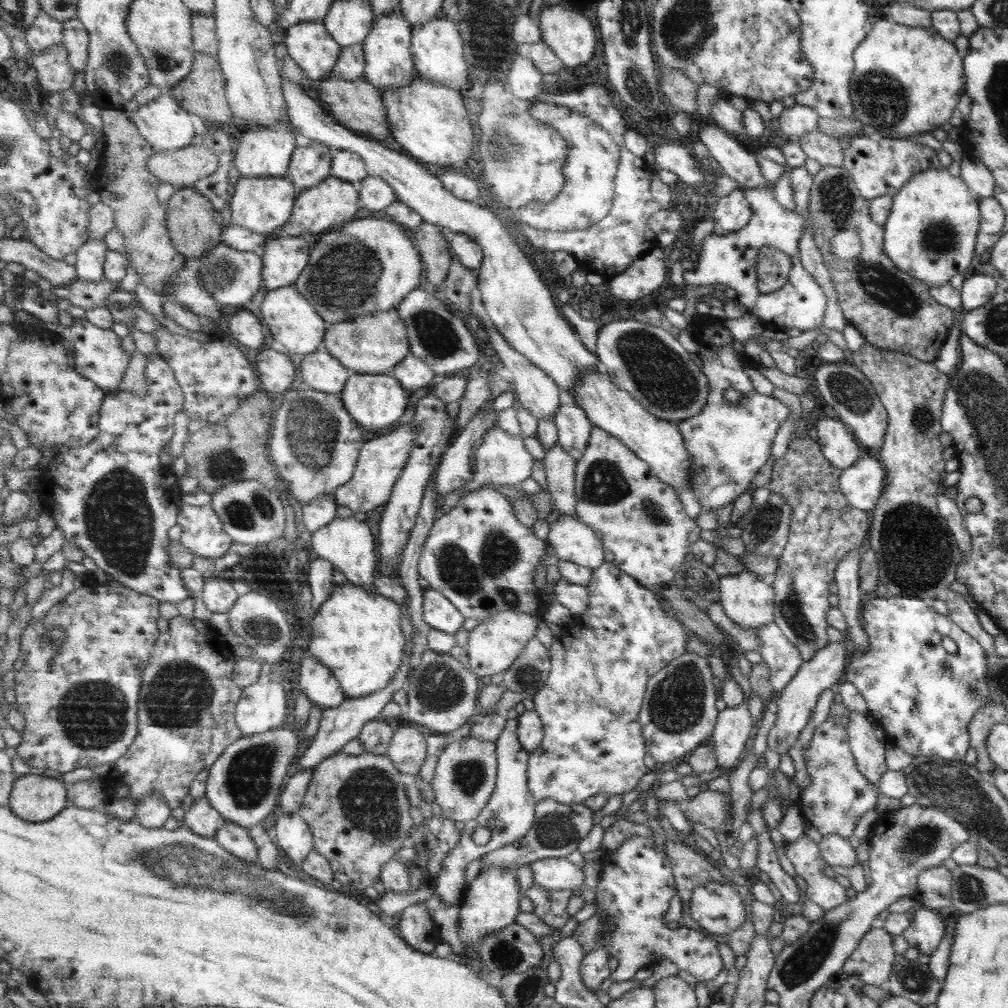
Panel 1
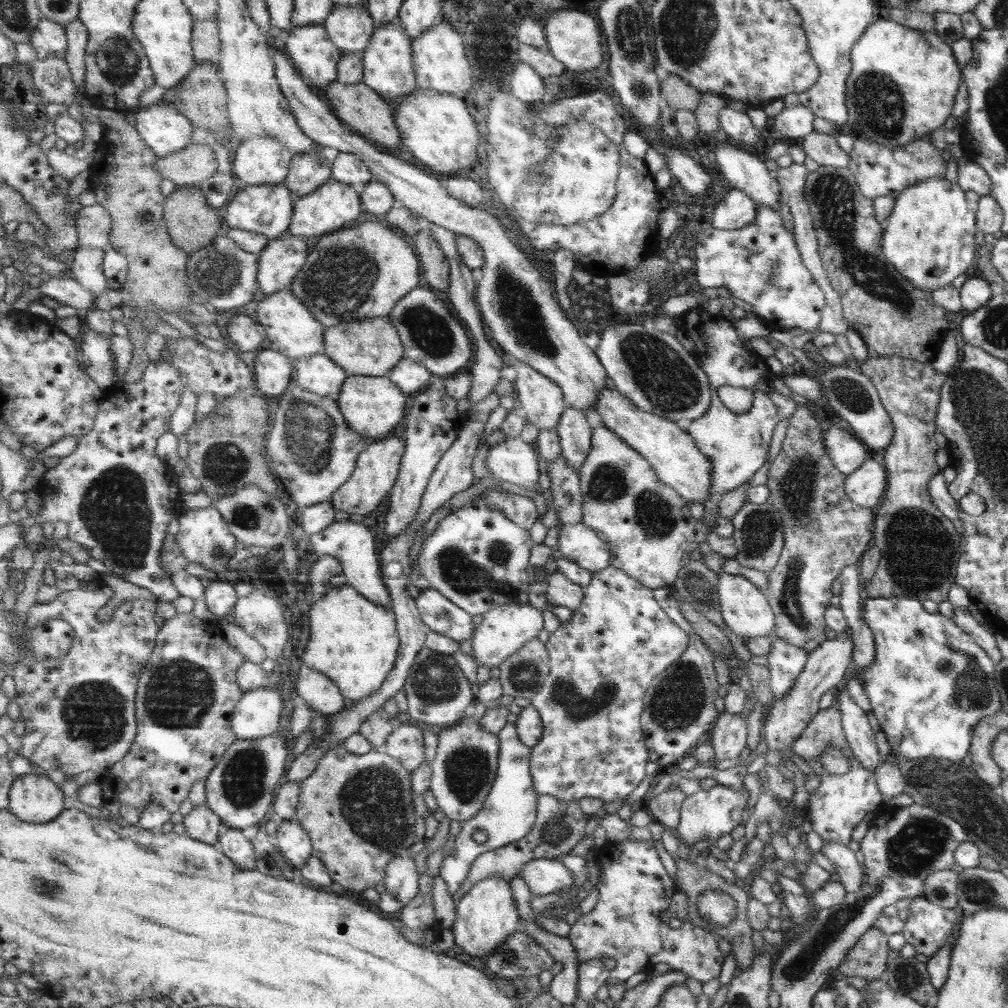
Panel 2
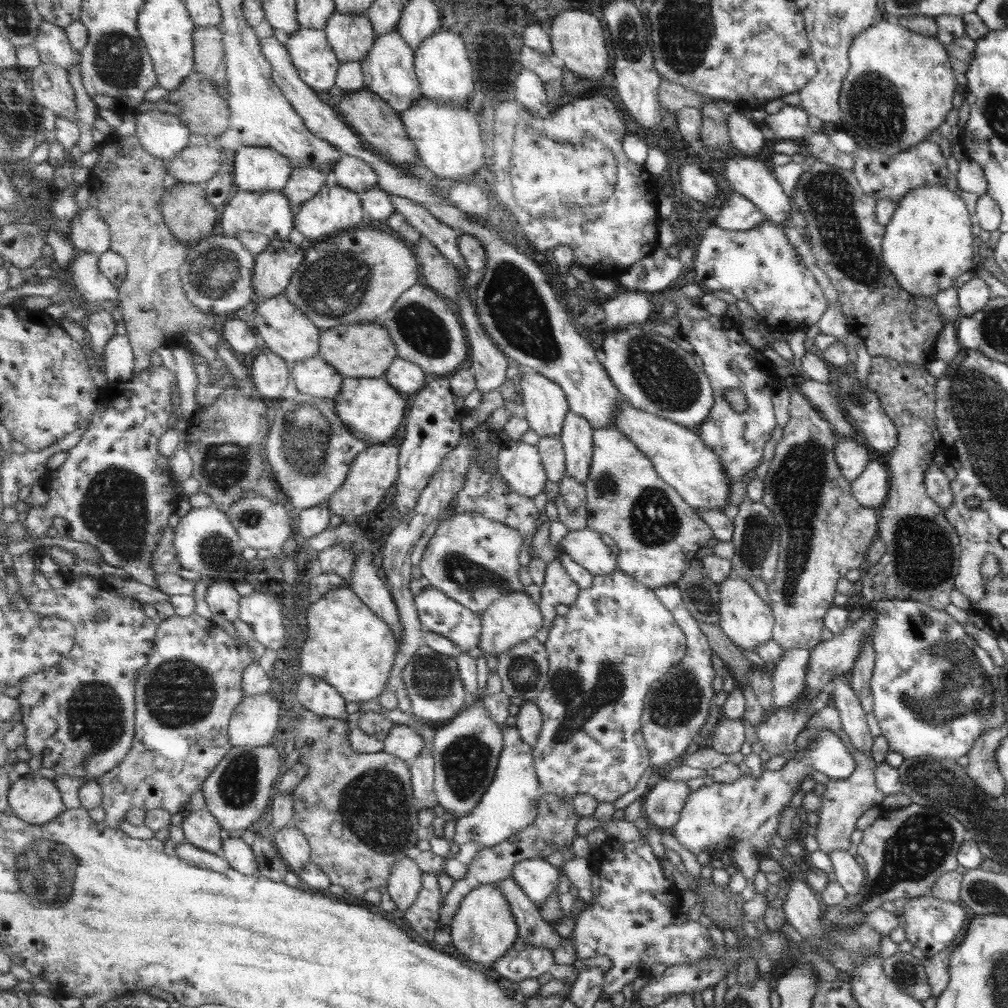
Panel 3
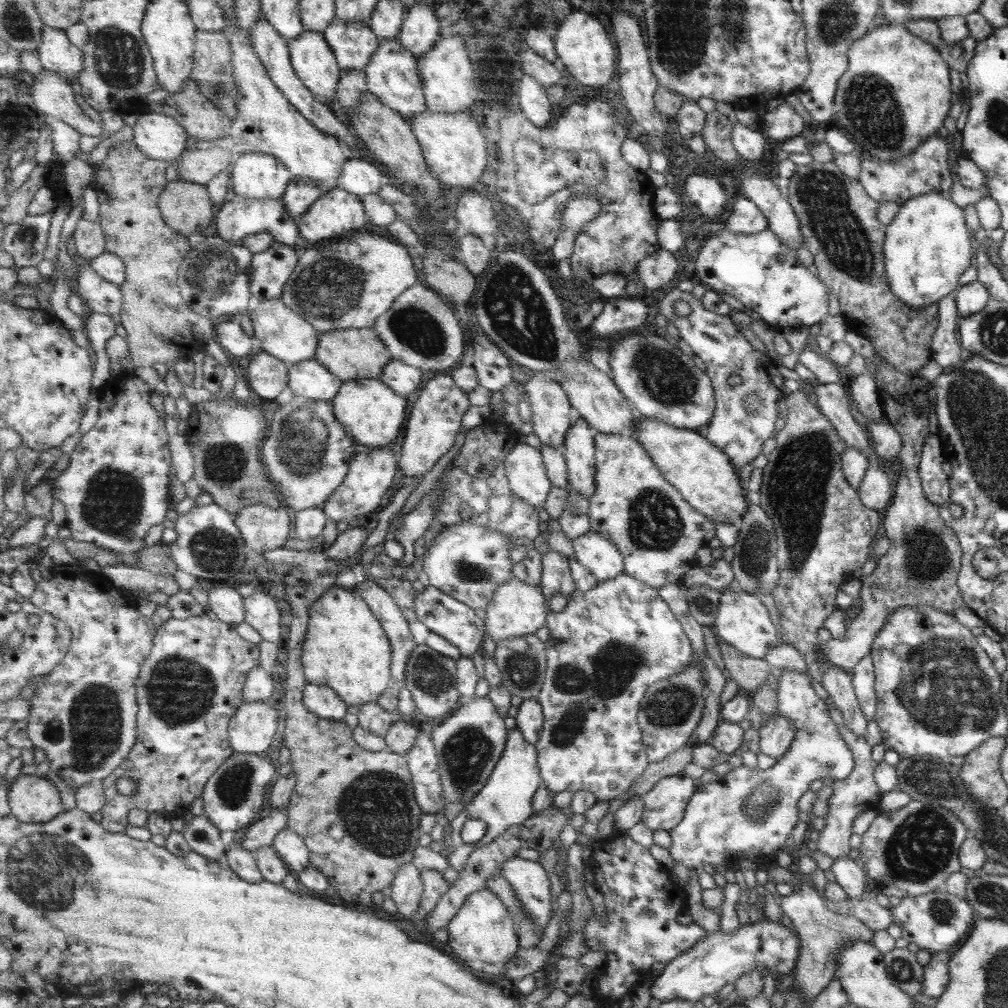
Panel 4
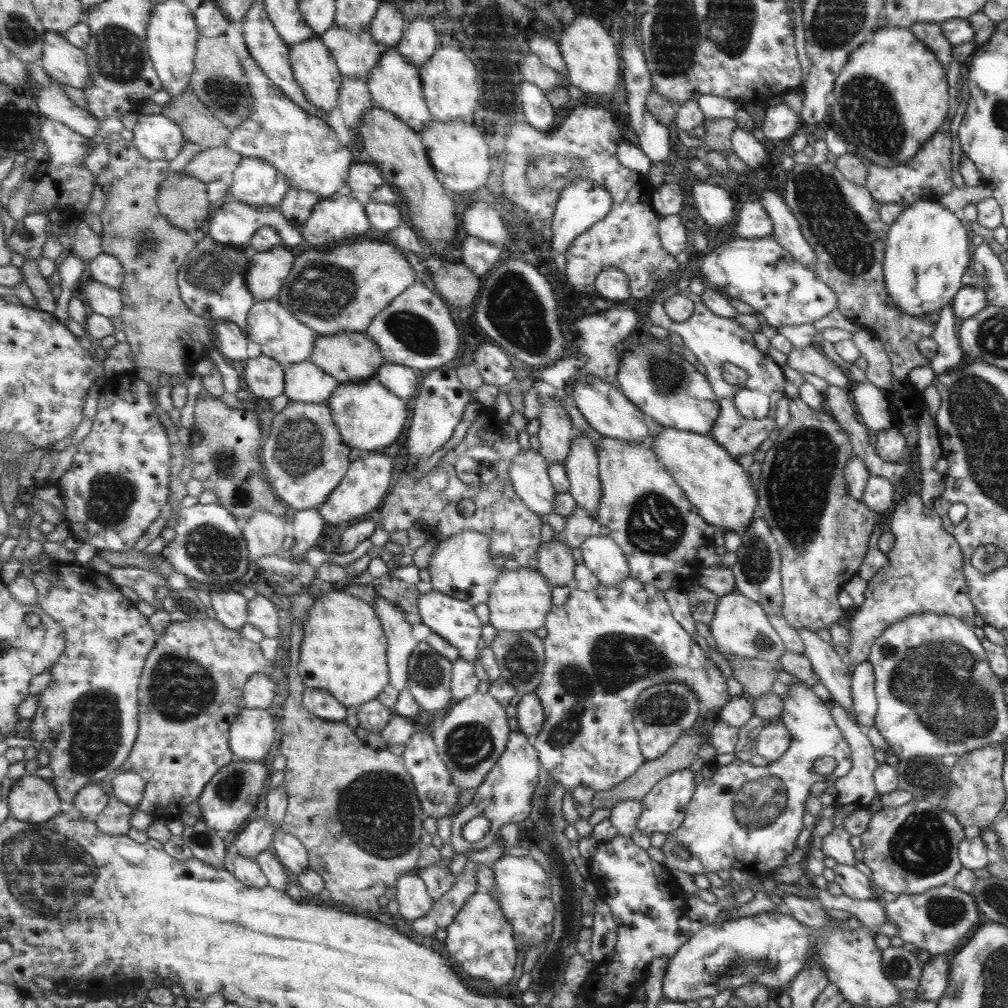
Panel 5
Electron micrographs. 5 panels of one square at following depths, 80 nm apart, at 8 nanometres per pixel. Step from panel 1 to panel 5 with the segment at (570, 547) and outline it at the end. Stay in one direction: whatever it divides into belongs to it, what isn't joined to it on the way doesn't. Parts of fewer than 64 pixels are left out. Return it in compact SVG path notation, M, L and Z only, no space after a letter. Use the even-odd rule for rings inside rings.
M591 535L587 537L585 544L580 549L584 564L595 573L601 583L614 587L630 577L631 568L626 554L623 553L619 544L615 543L615 540L610 535Z

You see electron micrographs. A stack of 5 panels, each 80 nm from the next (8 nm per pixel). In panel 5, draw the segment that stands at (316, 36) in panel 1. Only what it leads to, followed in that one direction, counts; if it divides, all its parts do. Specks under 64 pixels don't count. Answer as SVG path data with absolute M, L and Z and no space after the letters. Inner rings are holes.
M313 38L303 44L290 45L290 61L295 80L301 84L307 100L311 101L312 105L323 109L326 113L331 112L335 106L339 106L344 76L333 53L320 38Z

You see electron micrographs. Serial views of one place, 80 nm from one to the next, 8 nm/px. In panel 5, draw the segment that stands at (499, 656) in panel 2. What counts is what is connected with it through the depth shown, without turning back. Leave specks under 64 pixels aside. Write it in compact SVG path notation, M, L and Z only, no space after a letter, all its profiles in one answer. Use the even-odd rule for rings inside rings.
M520 566L517 570L503 570L503 574L495 583L487 602L490 611L490 624L497 632L535 631L544 628L547 616L554 605L552 586L546 576L538 570Z

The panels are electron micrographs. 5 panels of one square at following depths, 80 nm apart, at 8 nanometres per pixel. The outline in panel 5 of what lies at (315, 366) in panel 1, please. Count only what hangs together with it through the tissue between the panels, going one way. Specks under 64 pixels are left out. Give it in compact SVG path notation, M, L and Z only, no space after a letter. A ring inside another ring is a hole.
M313 360L293 363L286 372L285 396L290 401L325 403L333 395L340 382L315 364Z

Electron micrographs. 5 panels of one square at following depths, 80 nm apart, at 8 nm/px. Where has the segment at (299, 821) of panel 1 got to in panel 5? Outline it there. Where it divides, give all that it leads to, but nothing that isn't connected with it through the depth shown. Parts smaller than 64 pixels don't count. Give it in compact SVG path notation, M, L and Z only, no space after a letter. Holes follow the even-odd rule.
M277 831L271 849L294 878L310 868L311 860L307 847L293 833Z

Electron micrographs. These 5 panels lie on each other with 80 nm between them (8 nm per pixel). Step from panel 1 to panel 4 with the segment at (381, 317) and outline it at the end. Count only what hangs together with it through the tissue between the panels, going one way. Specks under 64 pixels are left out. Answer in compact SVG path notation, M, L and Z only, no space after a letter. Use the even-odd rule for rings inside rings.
M346 328L327 331L319 334L318 352L316 358L324 367L330 369L341 380L380 379L384 368L393 359L382 336L373 328Z

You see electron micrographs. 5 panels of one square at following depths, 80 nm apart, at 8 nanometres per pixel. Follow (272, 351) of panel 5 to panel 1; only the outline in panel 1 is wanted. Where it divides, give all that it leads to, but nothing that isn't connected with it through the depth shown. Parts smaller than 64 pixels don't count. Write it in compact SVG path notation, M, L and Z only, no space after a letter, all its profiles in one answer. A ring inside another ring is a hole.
M291 285L268 292L261 305L263 322L268 326L273 338L287 348L289 355L292 353L308 355L315 351L327 350L327 323L297 287Z

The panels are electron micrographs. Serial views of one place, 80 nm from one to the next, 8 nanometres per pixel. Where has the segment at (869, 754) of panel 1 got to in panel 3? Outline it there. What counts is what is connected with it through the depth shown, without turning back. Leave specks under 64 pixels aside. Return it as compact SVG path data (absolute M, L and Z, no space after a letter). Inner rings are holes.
M835 676L829 682L831 704L837 710L842 731L848 736L849 742L861 752L871 752L873 737L869 734L865 723L865 712L861 708L857 696L850 684L842 676Z

